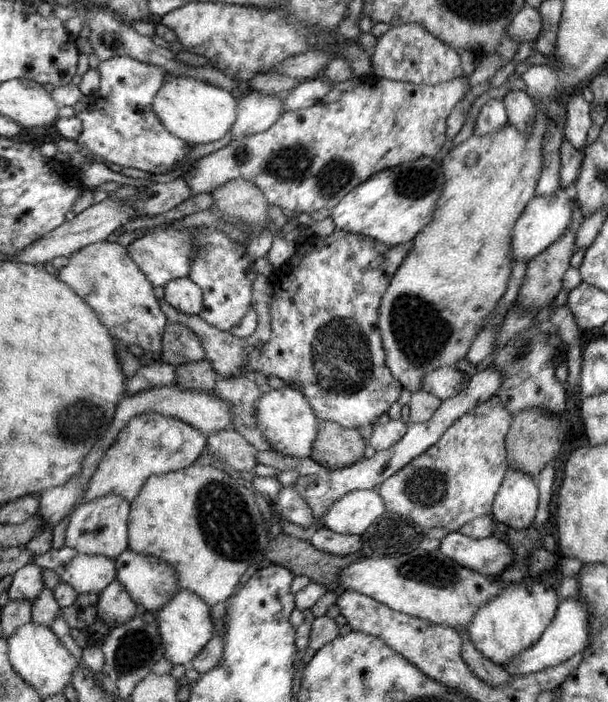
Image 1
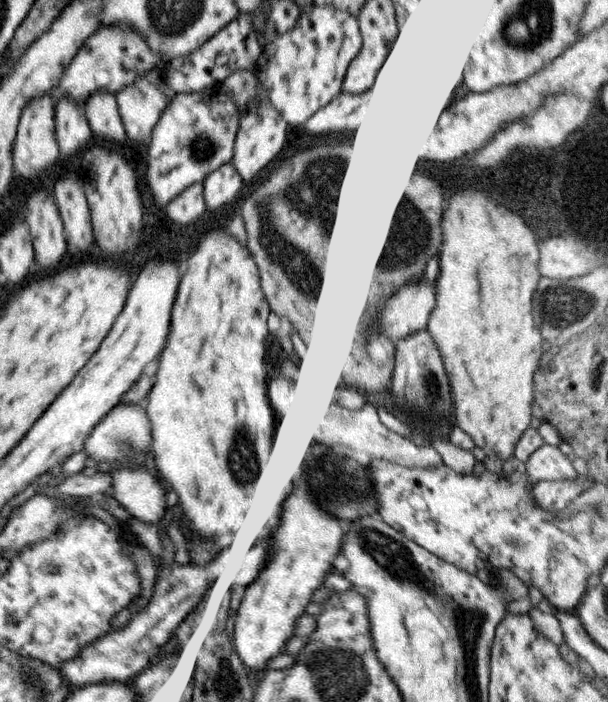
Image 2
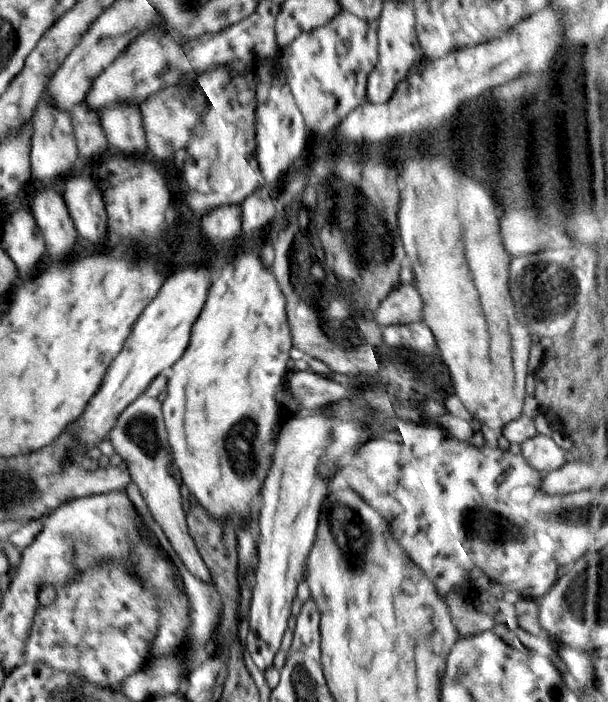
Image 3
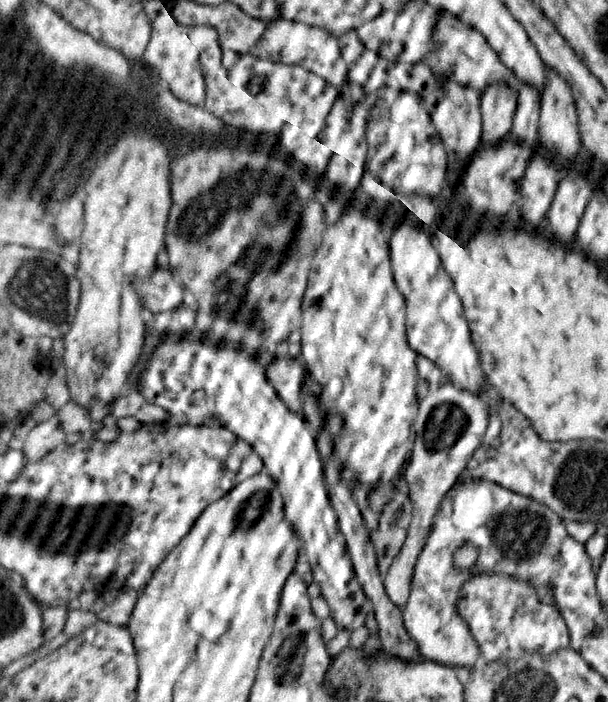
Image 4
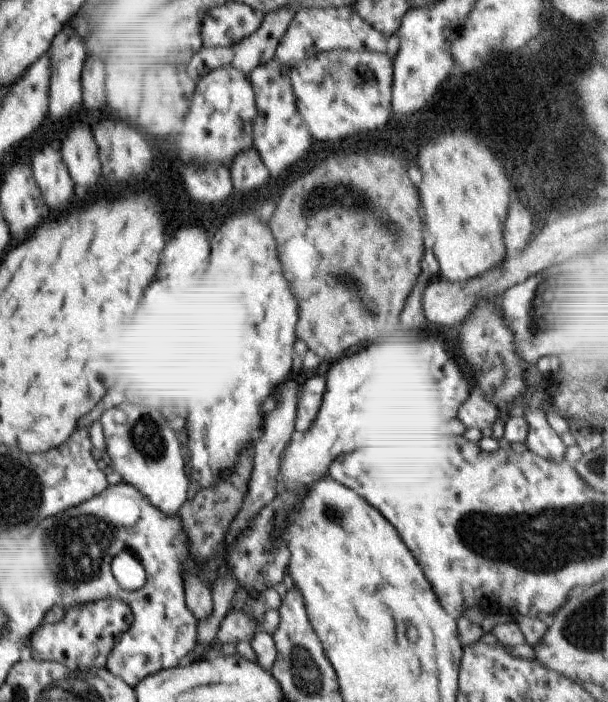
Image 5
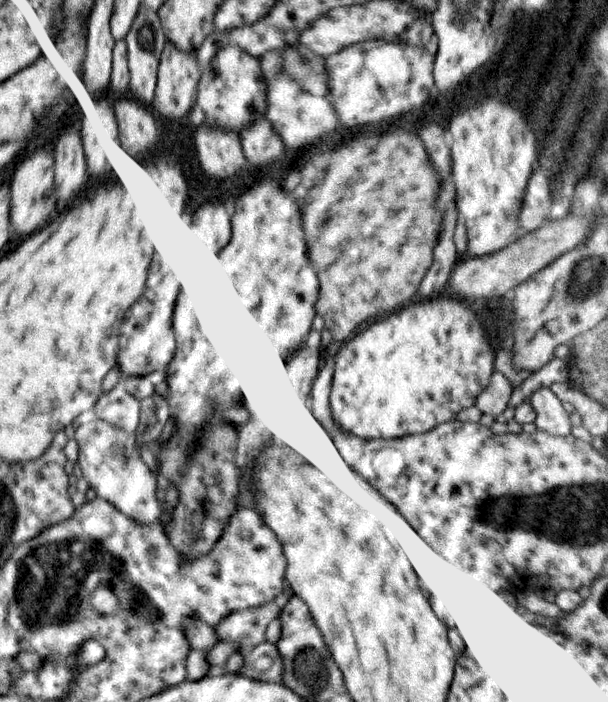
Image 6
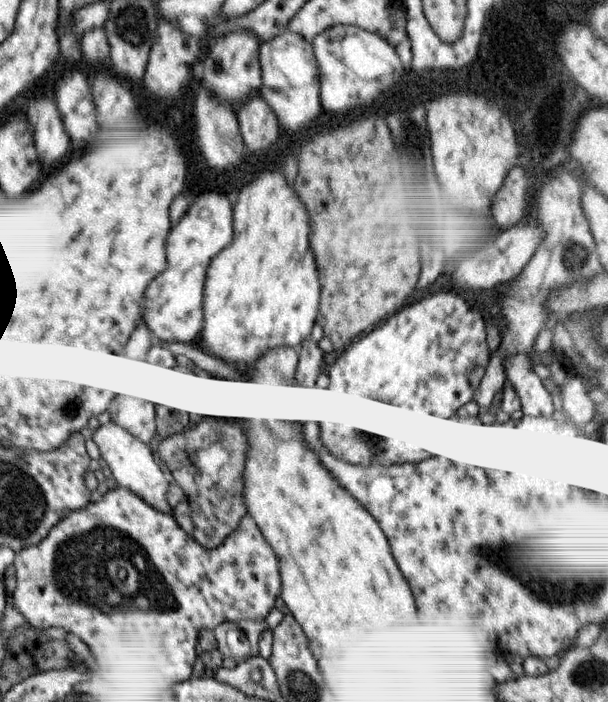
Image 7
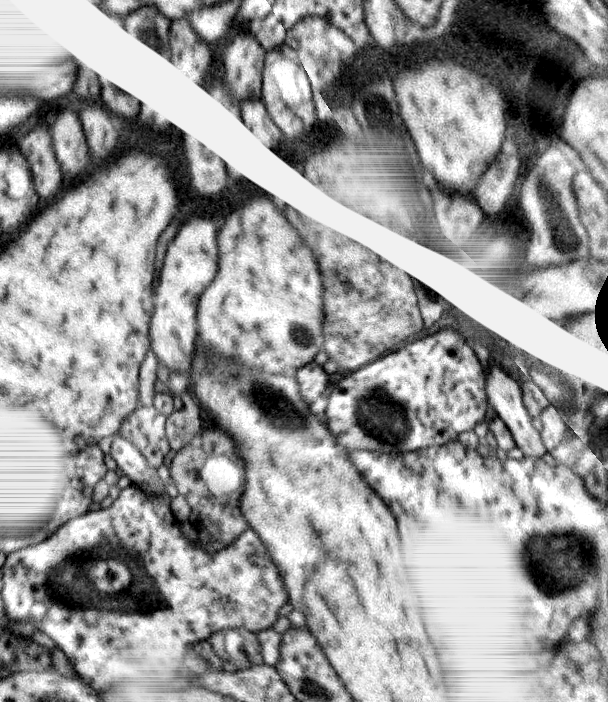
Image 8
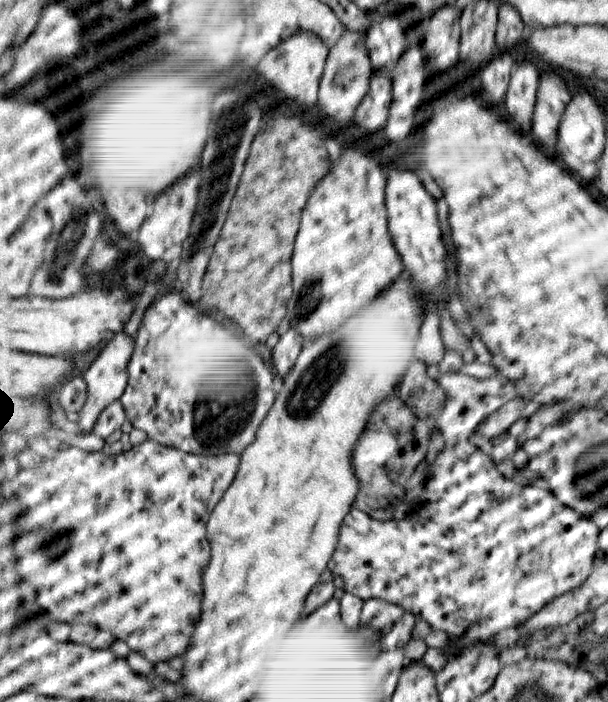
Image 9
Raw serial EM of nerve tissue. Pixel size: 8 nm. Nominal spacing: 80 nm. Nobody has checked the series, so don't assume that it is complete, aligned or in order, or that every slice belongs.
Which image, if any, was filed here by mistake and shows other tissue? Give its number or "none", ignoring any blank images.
1

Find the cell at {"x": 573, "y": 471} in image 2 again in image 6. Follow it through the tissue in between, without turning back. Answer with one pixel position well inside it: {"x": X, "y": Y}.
{"x": 551, "y": 417}

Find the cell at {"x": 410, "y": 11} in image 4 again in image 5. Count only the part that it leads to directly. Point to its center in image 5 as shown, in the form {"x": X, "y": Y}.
{"x": 230, "y": 23}

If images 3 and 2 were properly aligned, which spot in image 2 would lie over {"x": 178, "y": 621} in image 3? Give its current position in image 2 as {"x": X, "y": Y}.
{"x": 137, "y": 600}

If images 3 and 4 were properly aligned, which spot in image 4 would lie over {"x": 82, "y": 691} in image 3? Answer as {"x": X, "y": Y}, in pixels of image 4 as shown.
{"x": 519, "y": 678}

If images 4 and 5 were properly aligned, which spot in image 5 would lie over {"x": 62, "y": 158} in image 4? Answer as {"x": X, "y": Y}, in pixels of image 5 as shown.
{"x": 532, "y": 171}

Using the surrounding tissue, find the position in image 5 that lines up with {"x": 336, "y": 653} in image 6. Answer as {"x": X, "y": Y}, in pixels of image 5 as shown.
{"x": 332, "y": 656}

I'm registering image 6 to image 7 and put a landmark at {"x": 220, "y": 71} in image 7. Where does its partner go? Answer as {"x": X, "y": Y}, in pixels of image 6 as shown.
{"x": 218, "y": 76}

